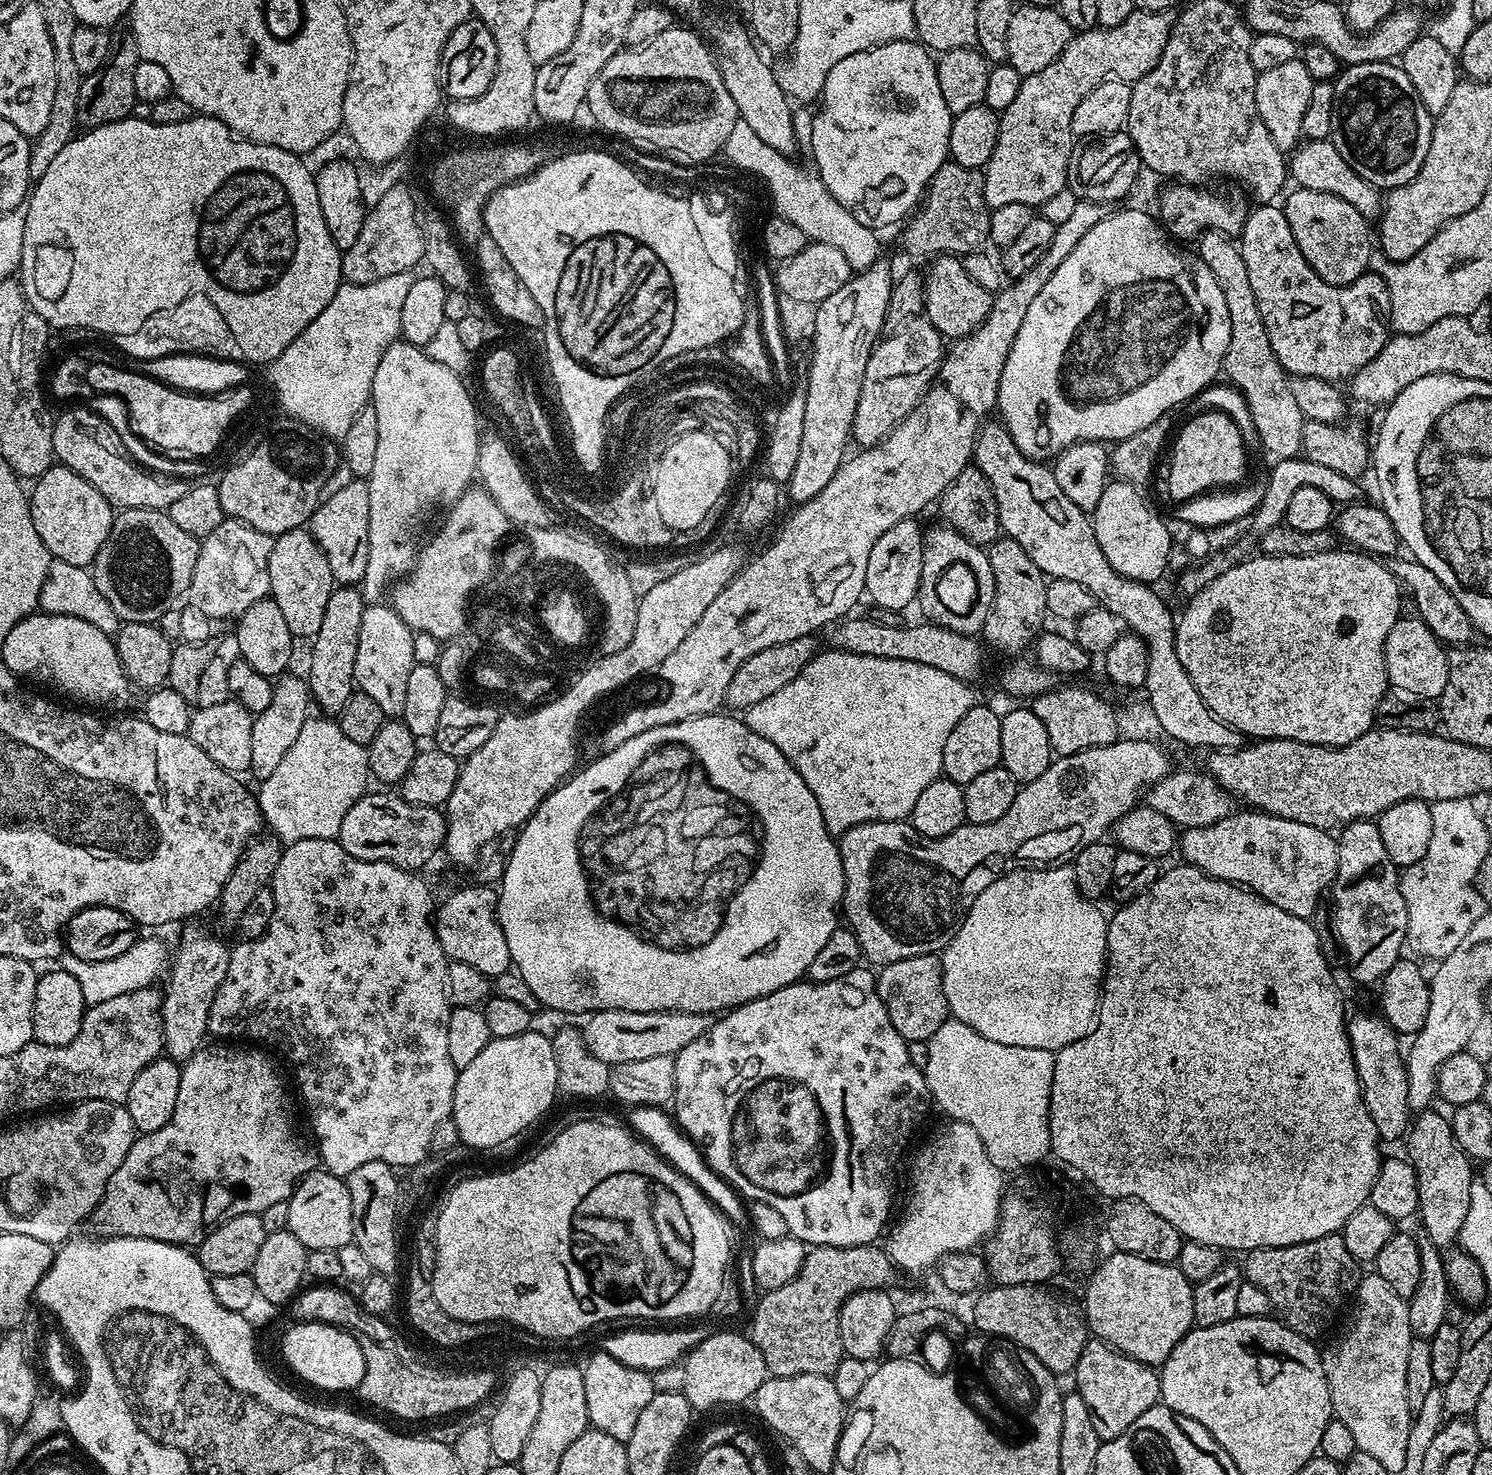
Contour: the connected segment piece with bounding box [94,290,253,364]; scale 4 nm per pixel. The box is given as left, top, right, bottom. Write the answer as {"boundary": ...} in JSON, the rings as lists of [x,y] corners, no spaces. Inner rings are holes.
{"boundary":[[[192,290],[165,308],[156,308],[155,312],[149,312],[142,320],[142,324],[137,325],[132,332],[109,332],[97,328],[95,335],[109,340],[110,344],[118,346],[124,353],[136,358],[138,362],[158,359],[158,357],[175,356],[175,354],[197,354],[207,355],[224,360],[234,360],[241,363],[252,363],[251,356],[240,347],[240,343],[235,341],[235,335],[231,333],[231,327],[226,323],[227,317],[220,310],[220,306],[212,299],[212,294],[202,292],[202,290]]]}

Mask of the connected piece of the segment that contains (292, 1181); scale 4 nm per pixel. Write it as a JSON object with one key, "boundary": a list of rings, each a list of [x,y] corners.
{"boundary":[[[212,1042],[197,1050],[192,1057],[183,1061],[178,1082],[178,1102],[174,1102],[174,1114],[162,1130],[145,1132],[137,1135],[136,1141],[130,1146],[122,1166],[114,1170],[110,1182],[106,1186],[104,1196],[100,1199],[100,1205],[92,1212],[90,1225],[97,1237],[125,1236],[126,1238],[146,1238],[147,1240],[161,1240],[167,1244],[179,1244],[192,1246],[204,1239],[209,1231],[224,1220],[234,1218],[238,1214],[258,1214],[271,1206],[273,1202],[289,1200],[296,1185],[313,1171],[318,1164],[318,1153],[315,1147],[306,1145],[300,1141],[296,1128],[292,1125],[292,1116],[288,1113],[288,1092],[284,1089],[284,1080],[280,1077],[278,1069],[272,1065],[272,1060],[267,1056],[267,1051],[256,1046],[244,1046],[248,1048],[231,1048],[228,1042]]]}

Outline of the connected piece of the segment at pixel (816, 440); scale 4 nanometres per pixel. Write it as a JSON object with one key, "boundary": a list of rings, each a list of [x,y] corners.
{"boundary":[[[883,262],[871,264],[866,269],[857,271],[851,280],[830,294],[815,309],[816,317],[812,320],[812,357],[808,360],[808,385],[802,388],[806,402],[806,418],[802,418],[802,450],[798,450],[798,462],[794,474],[790,474],[786,492],[796,499],[797,505],[805,504],[826,487],[826,482],[834,478],[840,465],[846,459],[844,447],[850,444],[852,423],[858,410],[858,398],[862,394],[862,382],[866,374],[866,362],[870,362],[872,349],[876,347],[885,331],[884,319],[890,306],[890,294],[894,275]]]}

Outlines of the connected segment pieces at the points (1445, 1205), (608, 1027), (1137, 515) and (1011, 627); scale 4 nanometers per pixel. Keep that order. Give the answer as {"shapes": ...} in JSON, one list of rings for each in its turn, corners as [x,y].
{"shapes":[[[[1425,1110],[1413,1119],[1406,1137],[1406,1158],[1418,1174],[1418,1220],[1424,1223],[1423,1235],[1437,1248],[1447,1250],[1451,1244],[1455,1245],[1459,1241],[1462,1222],[1466,1222],[1466,1210],[1470,1210],[1474,1164],[1464,1153],[1462,1146],[1458,1146],[1451,1119],[1432,1111]]],[[[602,1010],[591,1013],[588,1020],[582,1024],[582,1039],[584,1047],[594,1058],[602,1058],[610,1066],[621,1064],[622,1062],[639,1062],[641,1058],[662,1058],[663,1056],[675,1057],[694,1038],[702,1038],[706,1030],[710,1030],[713,1017],[707,1012],[639,1012],[638,1010]]],[[[1113,479],[1102,490],[1098,506],[1090,514],[1094,538],[1106,554],[1106,562],[1114,566],[1119,576],[1131,580],[1156,582],[1163,572],[1169,571],[1168,555],[1174,543],[1174,537],[1168,533],[1164,520],[1140,497],[1141,489],[1124,480]]],[[[998,538],[987,549],[990,558],[990,570],[994,570],[994,602],[990,614],[982,629],[982,640],[989,649],[1006,652],[1010,658],[1021,655],[1024,647],[1031,645],[1049,619],[1046,606],[1046,586],[1048,580],[1038,566],[1034,566],[1030,554],[1018,546],[1018,542],[1007,538]]]]}

